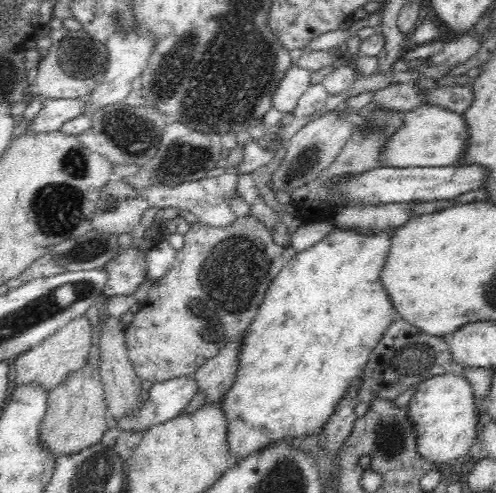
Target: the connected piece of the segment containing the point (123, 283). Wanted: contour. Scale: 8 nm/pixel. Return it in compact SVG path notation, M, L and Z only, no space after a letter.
M121 248L118 256L106 264L108 270L108 284L104 288L104 295L128 296L133 295L144 281L144 274L148 271L145 253L136 253L134 248Z

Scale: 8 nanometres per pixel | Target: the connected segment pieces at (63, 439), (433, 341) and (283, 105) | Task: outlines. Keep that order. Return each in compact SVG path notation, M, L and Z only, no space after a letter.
M93 345L89 350L86 364L76 370L68 372L58 386L49 390L47 411L40 426L40 440L43 446L57 459L60 454L74 454L86 446L92 446L102 440L107 430L107 402L100 376L99 345Z
M398 317L386 329L378 345L372 349L361 374L363 383L357 390L357 395L364 404L370 404L372 396L394 400L412 384L422 382L436 374L444 374L444 372L461 373L461 367L452 360L446 338L424 334L407 320Z
M292 64L284 74L284 78L274 90L272 106L278 112L292 112L296 108L298 99L311 84L311 72Z

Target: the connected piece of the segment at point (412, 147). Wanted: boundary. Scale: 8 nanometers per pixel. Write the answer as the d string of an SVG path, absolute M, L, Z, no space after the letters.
M420 105L403 116L403 126L380 152L380 166L409 168L453 166L462 162L468 148L469 132L461 114L438 106Z

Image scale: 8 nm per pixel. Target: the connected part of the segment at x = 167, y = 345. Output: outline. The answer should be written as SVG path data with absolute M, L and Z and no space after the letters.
M252 214L234 218L228 226L208 226L200 221L190 224L184 244L177 250L169 270L156 279L148 291L148 302L134 313L132 330L126 332L126 354L140 379L152 383L194 374L228 340L246 330L254 320L265 292L286 264L282 245L276 244L266 225Z

